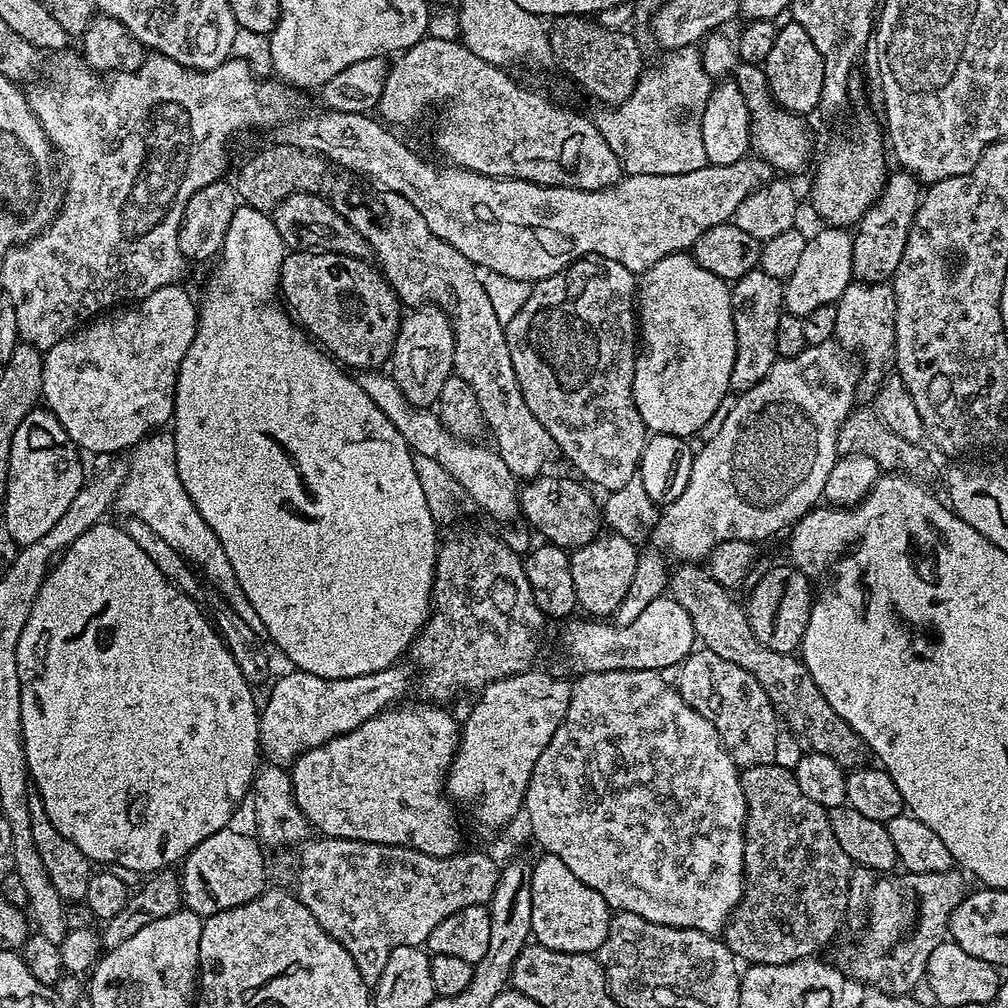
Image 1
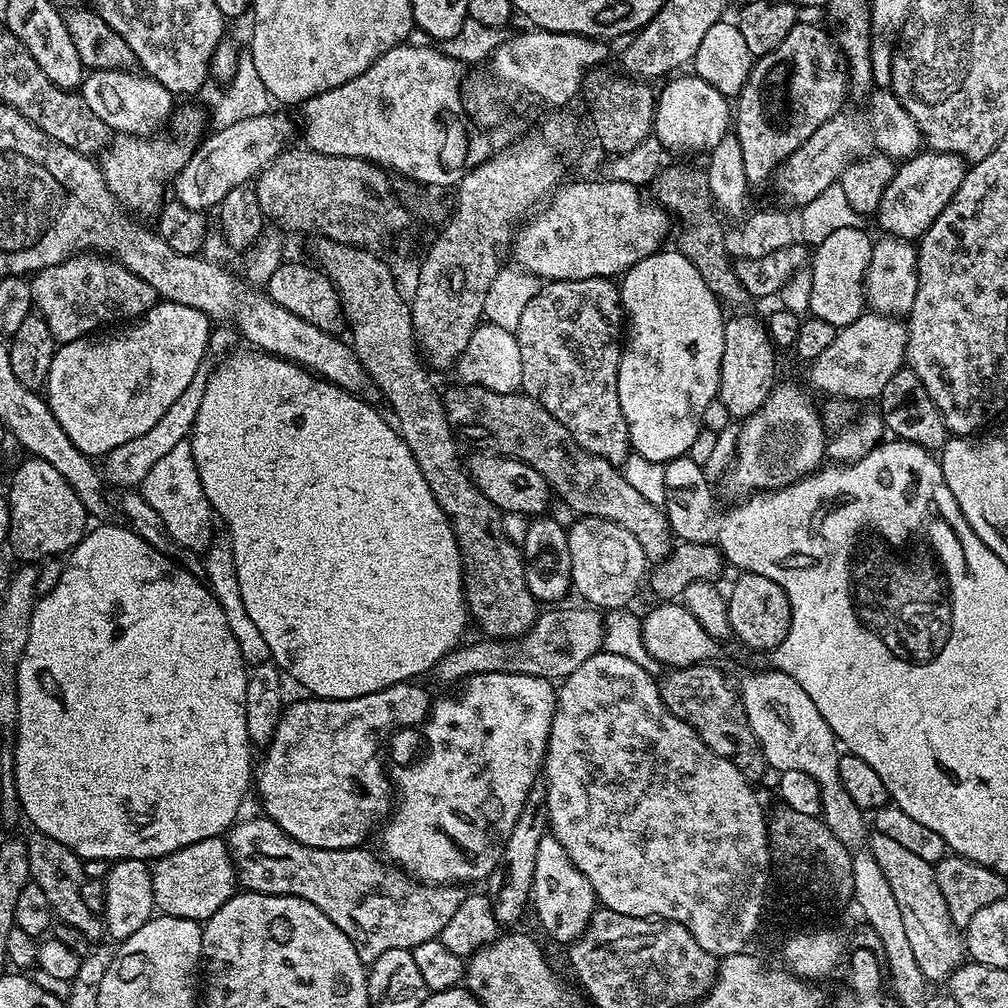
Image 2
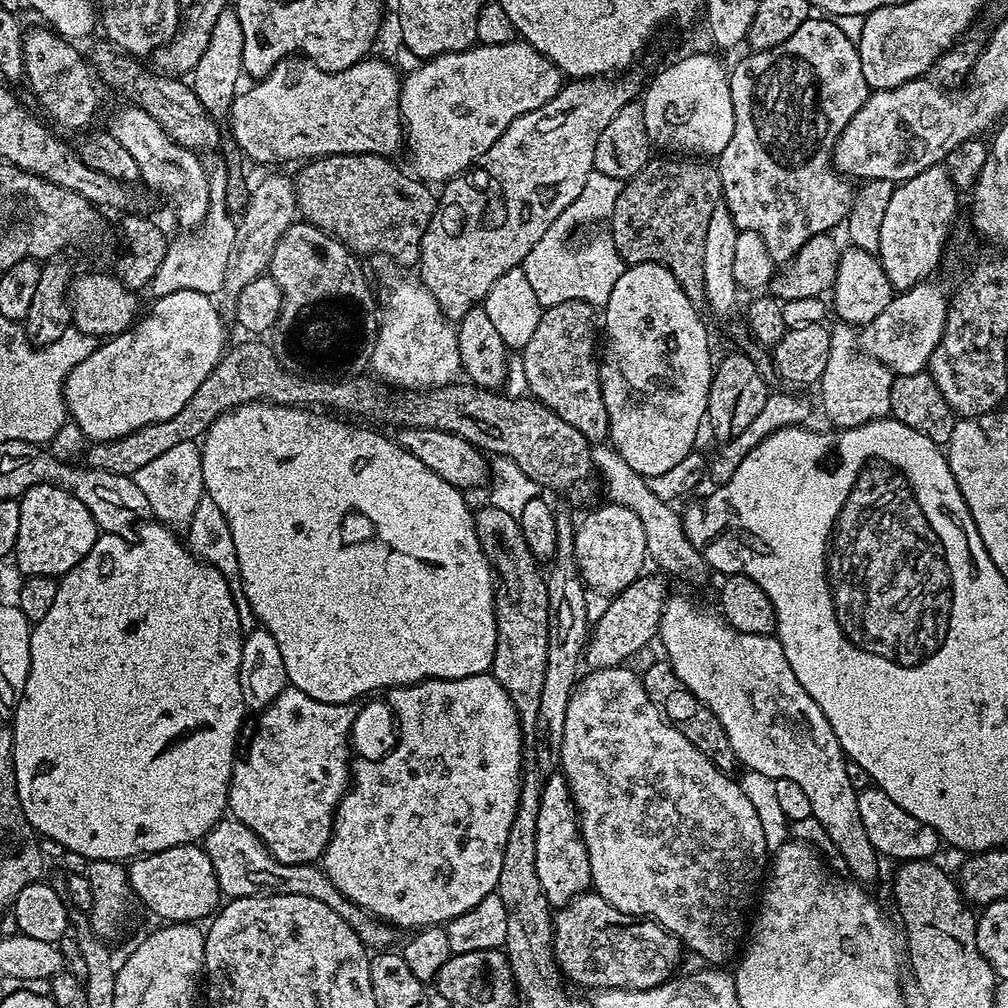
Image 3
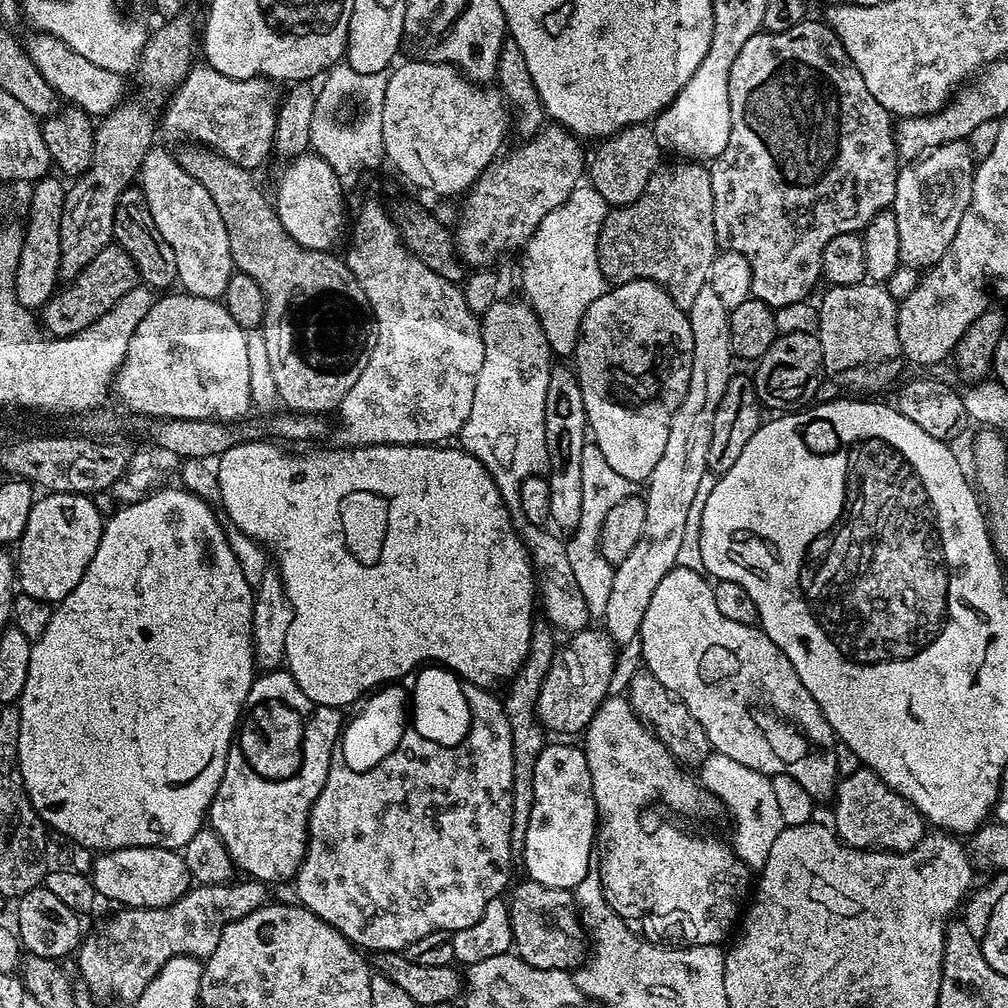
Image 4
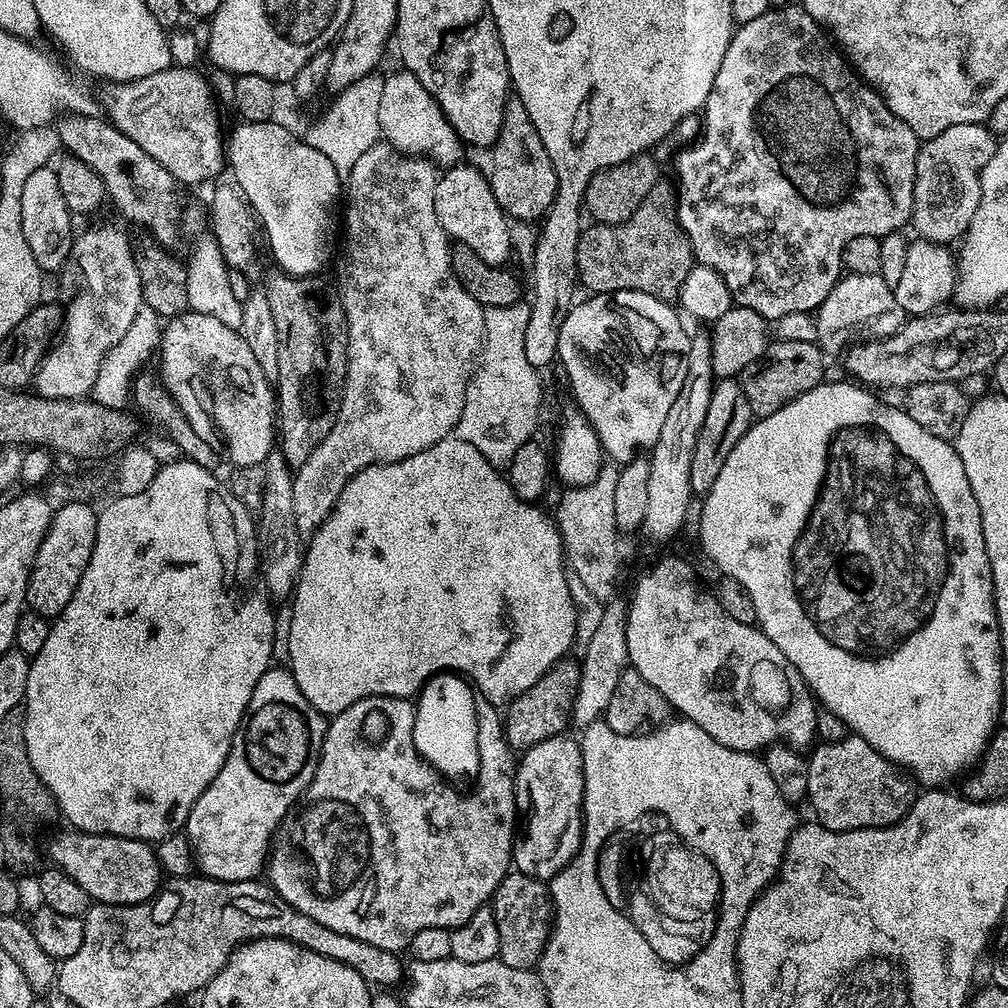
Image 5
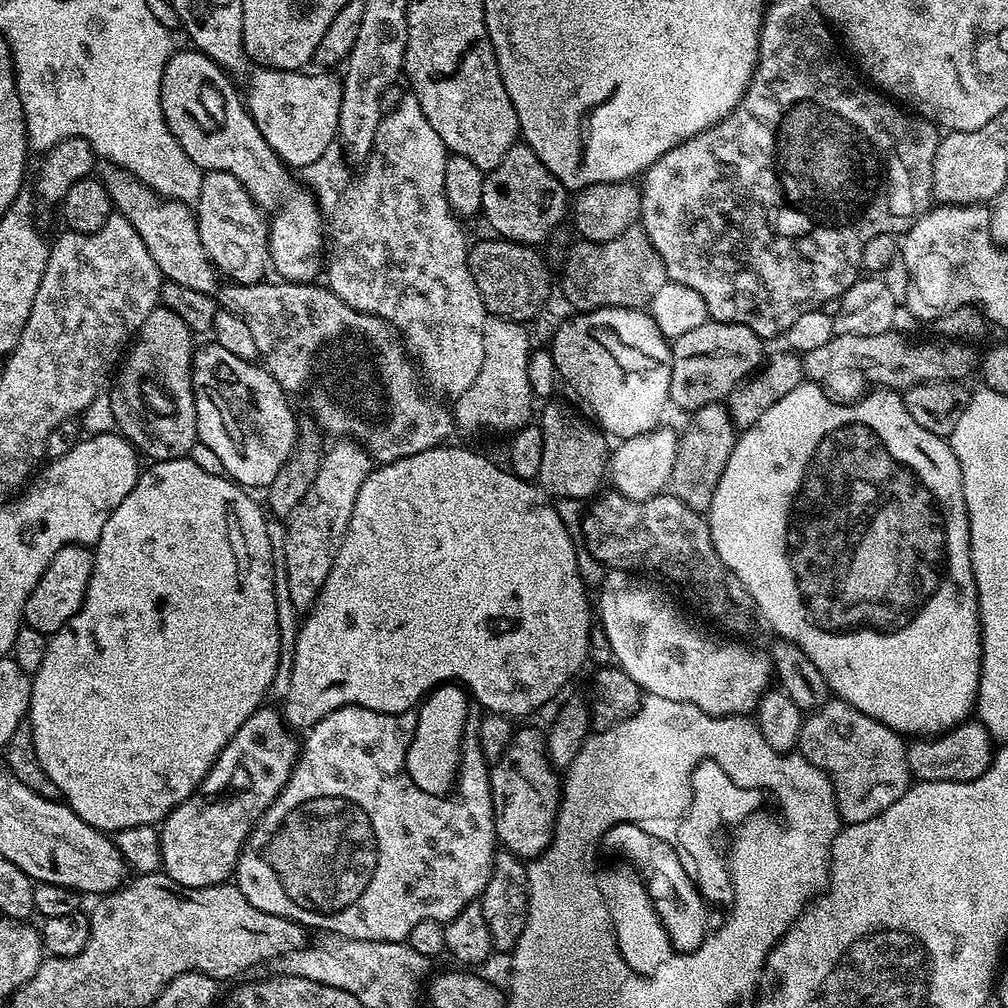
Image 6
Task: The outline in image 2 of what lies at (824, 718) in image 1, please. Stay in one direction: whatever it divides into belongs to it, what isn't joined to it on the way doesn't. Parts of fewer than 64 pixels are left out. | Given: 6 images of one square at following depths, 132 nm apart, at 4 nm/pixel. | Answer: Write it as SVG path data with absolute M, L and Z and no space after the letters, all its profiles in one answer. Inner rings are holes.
M461 383L455 387L448 393L445 391L442 399L448 421L461 437L481 440L485 449L526 462L526 466L534 466L534 470L546 478L555 499L573 508L577 517L606 518L630 530L630 534L638 538L638 544L649 562L659 562L672 553L674 533L667 511L654 505L645 495L638 494L617 465L578 446L574 434L570 434L570 430L562 426L562 422L558 422L558 418L554 418L554 414L550 414L550 410L542 407L533 396L516 392L495 393L476 384Z

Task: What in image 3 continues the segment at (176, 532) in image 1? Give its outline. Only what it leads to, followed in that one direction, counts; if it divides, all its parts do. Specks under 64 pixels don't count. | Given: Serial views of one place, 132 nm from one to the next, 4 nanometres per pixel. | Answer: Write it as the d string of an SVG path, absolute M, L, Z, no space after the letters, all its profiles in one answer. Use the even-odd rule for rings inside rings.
M197 441L182 442L165 450L154 462L146 462L134 477L139 489L150 502L153 517L173 530L187 529L198 508L199 500L206 495L202 482L202 448Z

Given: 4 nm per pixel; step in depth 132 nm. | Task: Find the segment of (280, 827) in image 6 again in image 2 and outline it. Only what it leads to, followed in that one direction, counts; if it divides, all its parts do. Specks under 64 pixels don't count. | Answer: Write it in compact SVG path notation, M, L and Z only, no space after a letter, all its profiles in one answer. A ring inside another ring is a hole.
M487 672L468 677L467 680L463 681L461 688L464 689L457 696L444 696L441 700L437 699L428 709L428 718L422 725L422 755L415 763L395 769L394 807L378 832L381 848L379 851L395 867L404 869L409 876L424 884L468 886L471 880L487 881L488 876L494 870L494 866L498 866L498 862L502 858L506 838L510 838L510 830L514 830L514 822L518 822L518 814L522 814L522 802L526 802L526 794L530 794L530 786L541 775L544 755L548 749L548 739L552 729L552 719L556 713L558 688L553 681L546 678L527 676L517 672Z

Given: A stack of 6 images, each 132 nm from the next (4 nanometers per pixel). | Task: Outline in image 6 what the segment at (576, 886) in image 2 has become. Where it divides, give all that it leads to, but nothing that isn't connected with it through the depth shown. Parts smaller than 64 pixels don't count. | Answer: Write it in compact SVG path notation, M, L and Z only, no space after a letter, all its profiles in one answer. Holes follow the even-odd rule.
M517 727L513 731L506 750L491 765L492 803L498 806L496 813L496 839L507 851L519 856L525 862L531 862L541 856L552 844L552 835L556 833L556 812L560 809L562 780L557 769L553 768L548 757L548 741L545 733L536 728Z

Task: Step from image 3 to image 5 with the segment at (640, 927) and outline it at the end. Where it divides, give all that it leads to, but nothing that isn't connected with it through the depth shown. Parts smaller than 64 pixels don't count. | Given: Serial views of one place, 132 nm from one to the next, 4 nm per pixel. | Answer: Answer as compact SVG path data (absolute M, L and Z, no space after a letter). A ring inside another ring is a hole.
M509 871L492 896L490 907L498 922L498 958L506 962L506 966L514 966L514 970L535 969L539 965L541 952L548 944L548 933L552 930L554 913L549 885L533 876Z

